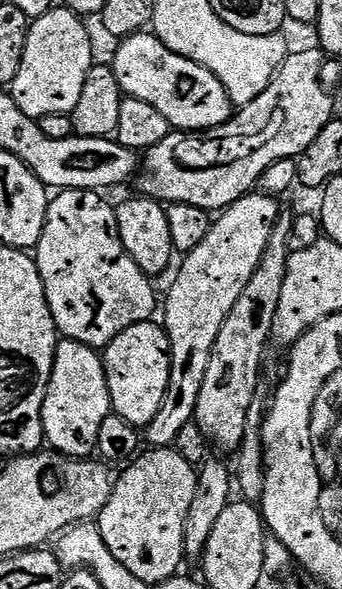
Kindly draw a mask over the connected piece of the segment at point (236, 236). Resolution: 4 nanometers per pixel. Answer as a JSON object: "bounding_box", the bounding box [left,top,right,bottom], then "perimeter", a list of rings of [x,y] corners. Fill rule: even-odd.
{"bounding_box":[145,192,281,448],"perimeter":[[[252,192],[233,205],[227,207],[212,221],[209,236],[193,248],[182,259],[179,271],[167,290],[167,299],[161,302],[161,325],[167,332],[171,345],[171,375],[169,388],[165,392],[165,400],[161,404],[161,412],[145,428],[145,438],[152,447],[171,448],[183,434],[183,429],[192,425],[197,408],[197,396],[201,396],[201,384],[205,384],[205,372],[209,369],[209,356],[213,356],[213,344],[217,344],[217,332],[221,332],[221,324],[225,324],[225,316],[233,312],[233,304],[245,292],[245,284],[253,280],[257,268],[261,264],[261,256],[265,256],[265,248],[269,244],[269,236],[273,236],[275,225],[281,213],[280,199],[262,192]]]}

